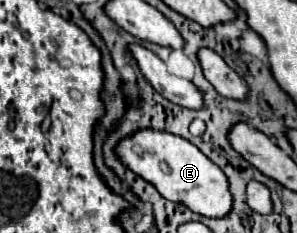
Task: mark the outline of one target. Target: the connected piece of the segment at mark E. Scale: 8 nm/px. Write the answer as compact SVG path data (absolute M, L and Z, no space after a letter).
M150 127L138 129L132 135L120 139L114 147L114 153L130 171L152 183L164 199L182 203L198 215L224 217L232 207L228 181L222 169L184 137L172 135L168 131L156 131Z

